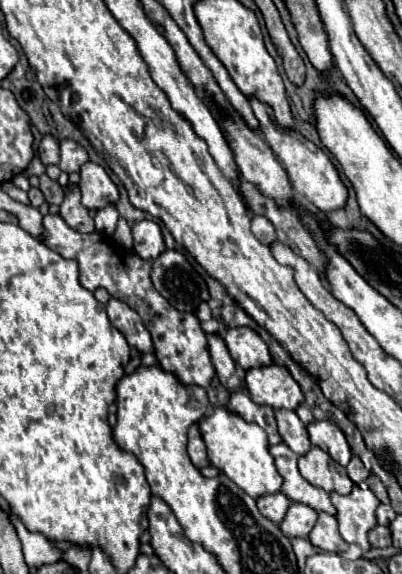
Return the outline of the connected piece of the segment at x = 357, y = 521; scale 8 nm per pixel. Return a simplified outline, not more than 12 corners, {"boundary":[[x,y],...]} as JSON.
{"boundary":[[360,486],[348,496],[332,492],[340,536],[372,548],[378,498]]}

